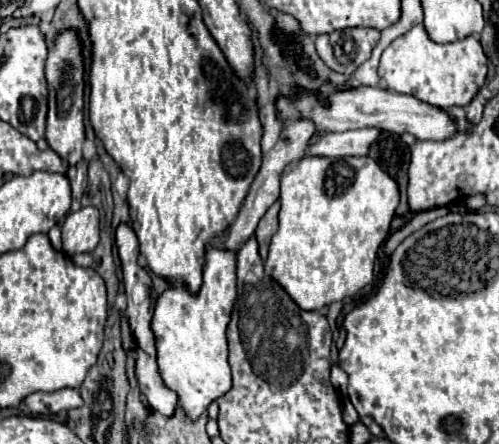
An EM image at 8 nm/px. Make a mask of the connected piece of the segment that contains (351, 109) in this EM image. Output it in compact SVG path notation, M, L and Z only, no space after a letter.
M322 85L320 93L326 97L328 107L322 105L322 101L314 97L298 97L296 101L290 99L278 99L276 109L278 117L282 121L290 121L296 117L308 117L314 121L320 133L330 131L348 131L348 129L362 129L362 127L374 127L384 129L392 133L412 133L416 139L446 139L456 131L454 121L440 111L438 107L432 107L424 101L418 101L412 95L400 95L388 89L378 87L358 87L358 89L336 89L332 85Z

